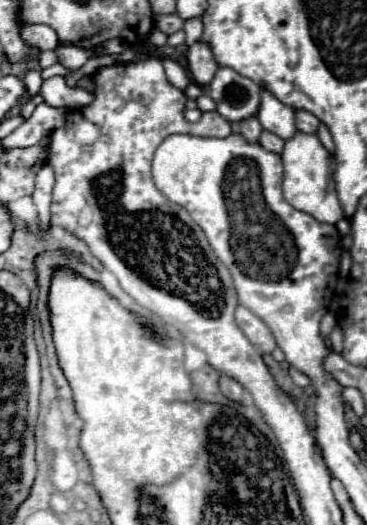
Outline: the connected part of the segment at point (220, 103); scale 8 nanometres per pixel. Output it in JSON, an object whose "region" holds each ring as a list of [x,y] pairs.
{"region":[[[218,68],[208,86],[208,94],[216,102],[216,112],[228,122],[242,122],[256,116],[260,108],[260,90],[260,84],[244,78],[232,68]]]}

